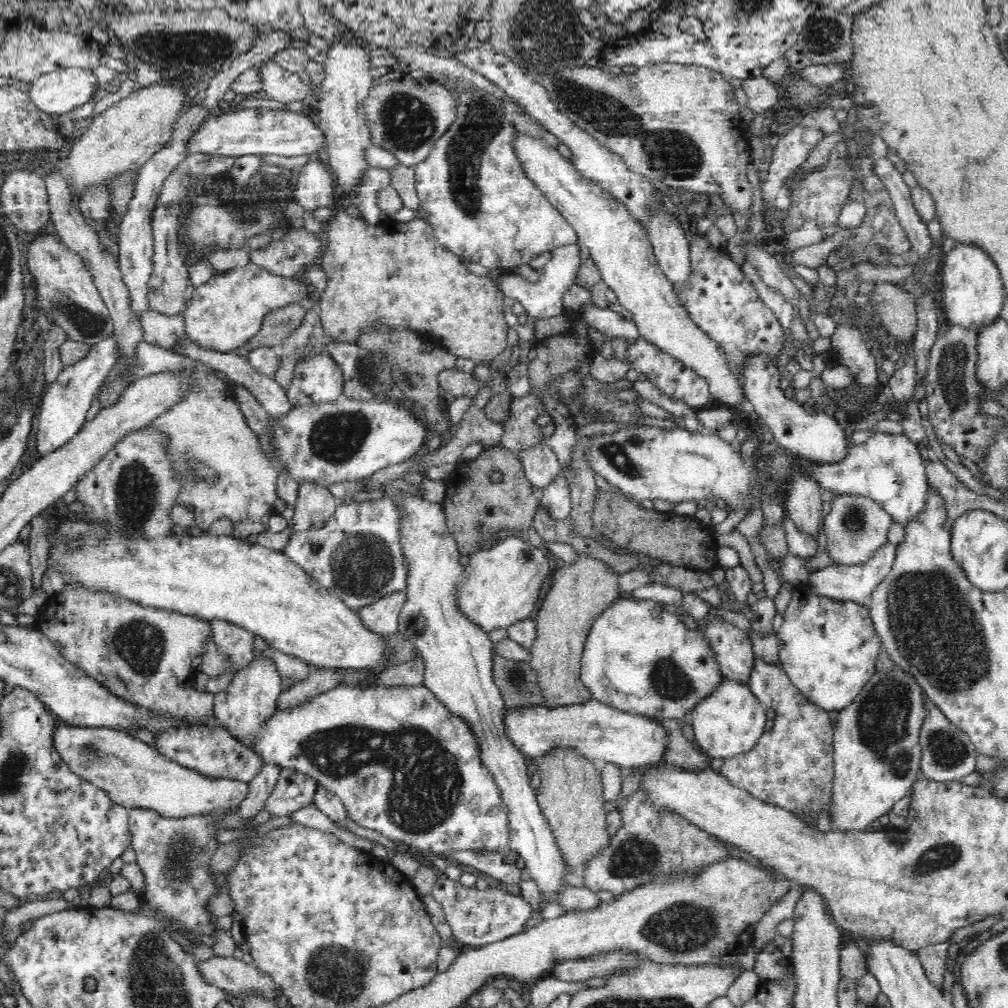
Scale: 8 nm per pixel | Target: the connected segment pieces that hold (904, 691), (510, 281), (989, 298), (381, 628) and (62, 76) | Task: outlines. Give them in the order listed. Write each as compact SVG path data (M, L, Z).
M895 664L888 670L875 671L854 702L839 711L833 734L834 806L830 808L833 829L871 830L872 822L892 811L893 804L910 792L917 781L916 774L921 769L923 754L922 745L920 745L920 730L928 716L926 698L924 689L914 675Z
M579 243L565 244L556 247L551 252L550 260L544 265L538 281L531 283L520 273L509 271L500 278L500 285L506 297L518 300L523 306L528 318L541 319L560 315L563 312L563 299L566 292L576 284L578 272L582 264L582 255Z
M959 243L945 254L942 268L942 302L945 305L946 318L950 325L962 324L978 327L990 324L1003 308L1005 288L1000 269L992 255L976 243Z
M396 591L358 609L367 628L385 637L398 633L399 612L406 600L406 591Z
M60 68L38 76L26 89L38 108L64 114L92 100L100 86L90 68Z

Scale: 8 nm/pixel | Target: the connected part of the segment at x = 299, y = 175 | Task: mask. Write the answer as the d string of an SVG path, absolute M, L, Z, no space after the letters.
M322 162L306 163L294 176L293 199L303 212L329 207L333 203L334 180Z

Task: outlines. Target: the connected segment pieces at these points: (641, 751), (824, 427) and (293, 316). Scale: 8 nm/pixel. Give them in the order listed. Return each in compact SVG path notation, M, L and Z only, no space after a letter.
M594 698L584 704L558 706L552 710L541 704L509 708L503 712L502 723L505 738L526 757L540 758L554 747L576 748L590 759L617 764L624 775L630 774L633 769L663 764L673 738L660 720L626 712Z
M752 356L744 364L742 385L747 401L753 404L755 413L769 428L773 439L779 446L787 449L800 459L814 463L838 463L851 448L845 437L845 431L833 416L818 410L809 412L795 399L780 389L780 377L777 368L765 356Z
M292 303L282 308L269 310L263 318L259 336L263 339L252 339L249 343L244 344L231 352L237 355L248 354L249 351L258 348L258 346L279 346L282 342L282 336L286 336L292 328L296 328L302 322L305 315L305 308L298 304Z

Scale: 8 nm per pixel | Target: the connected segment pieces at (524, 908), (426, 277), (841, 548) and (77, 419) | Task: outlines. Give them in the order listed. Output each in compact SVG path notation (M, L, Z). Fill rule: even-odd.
M436 871L436 882L432 886L431 894L432 898L442 905L451 932L460 945L468 944L473 948L521 933L534 916L532 904L528 904L519 894L510 894L504 890L504 886L487 887L485 890L478 890L476 887L467 888L459 881L452 880L444 871Z
M347 208L345 210L340 210L340 212L336 212L336 215L333 215L328 222L325 223L323 236L325 242L324 246L321 248L321 268L326 273L327 283L323 293L319 297L321 307L320 320L322 323L322 329L325 334L328 334L328 336L331 336L334 339L355 343L357 336L364 329L369 329L374 323L380 321L380 324L386 323L386 325L410 327L410 329L416 331L431 344L442 345L446 350L451 351L457 357L474 357L474 359L478 361L478 364L483 364L484 361L487 361L486 358L493 359L506 349L508 340L507 332L510 328L505 321L504 299L500 299L502 293L497 290L495 284L493 284L488 277L481 277L472 273L460 261L460 257L458 255L444 248L444 245L438 241L438 237L434 234L433 228L428 220L415 217L410 222L402 223L387 218L381 223L373 225L358 215L353 208Z
M837 495L823 525L828 539L829 557L834 562L849 566L866 563L880 546L888 542L887 535L893 522L891 515L884 508L866 496Z
M113 336L98 344L91 345L88 356L71 365L64 365L62 370L49 384L42 399L42 407L37 416L36 450L40 456L52 452L72 440L86 422L86 412L92 406L92 400L98 388L106 381L108 374L117 360L117 344Z

